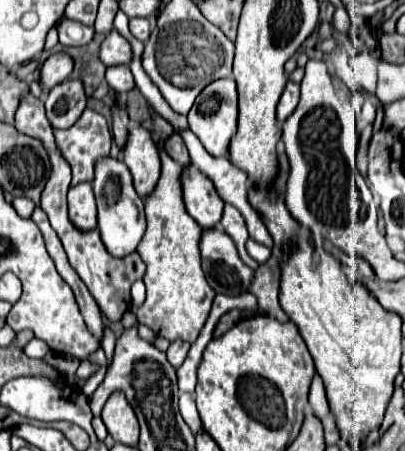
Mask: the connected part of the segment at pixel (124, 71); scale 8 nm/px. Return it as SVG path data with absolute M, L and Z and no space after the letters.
M115 65L107 69L105 75L107 83L111 85L111 89L115 89L117 93L129 93L131 89L135 89L135 81L133 81L133 73L127 65Z

